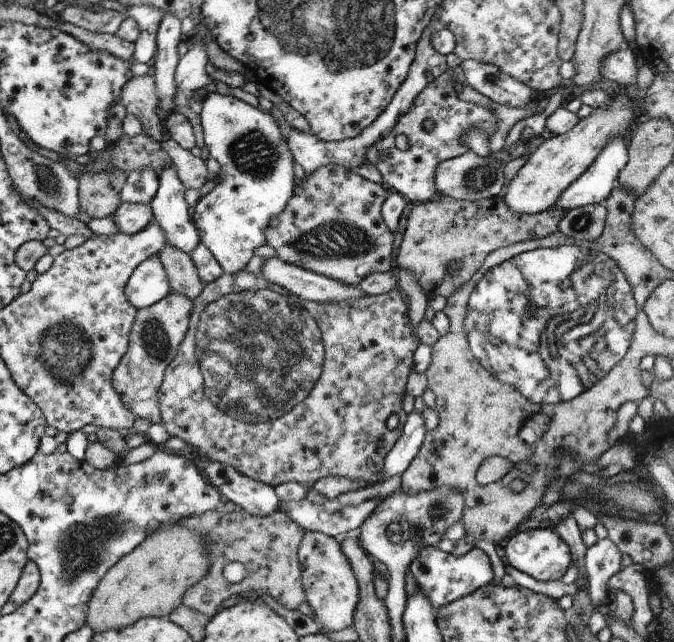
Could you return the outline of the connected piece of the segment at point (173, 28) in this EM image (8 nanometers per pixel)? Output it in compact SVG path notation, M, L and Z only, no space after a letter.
M165 14L157 30L156 54L151 63L151 73L156 76L158 94L162 96L161 108L167 116L175 112L174 97L177 92L175 70L181 55L178 44L186 38L181 34L181 20L174 14Z

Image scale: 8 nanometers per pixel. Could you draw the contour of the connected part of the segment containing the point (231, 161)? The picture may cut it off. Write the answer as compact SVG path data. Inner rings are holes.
M212 90L203 99L200 113L204 142L212 156L220 164L219 178L212 192L197 200L194 208L193 223L199 232L200 242L218 260L218 264L226 274L236 274L246 268L246 264L254 256L254 250L267 244L264 230L268 228L268 220L278 216L286 202L294 194L296 179L294 178L295 158L282 138L280 124L274 116L262 112L261 108L254 108L250 104L233 97L223 95Z

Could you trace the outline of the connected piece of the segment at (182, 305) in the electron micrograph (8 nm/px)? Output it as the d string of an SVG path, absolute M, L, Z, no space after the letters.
M171 290L156 304L137 311L129 336L129 348L113 373L114 390L118 391L126 408L136 418L146 418L151 424L161 423L158 392L164 382L166 368L178 354L178 347L188 332L192 309L193 301L188 296Z

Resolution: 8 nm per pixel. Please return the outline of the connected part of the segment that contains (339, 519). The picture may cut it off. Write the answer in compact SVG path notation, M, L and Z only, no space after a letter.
M337 498L327 499L323 504L300 499L280 501L278 511L288 514L288 518L305 531L322 532L330 538L338 539L347 534L355 534L379 502L379 498L372 498L358 506L343 506Z

